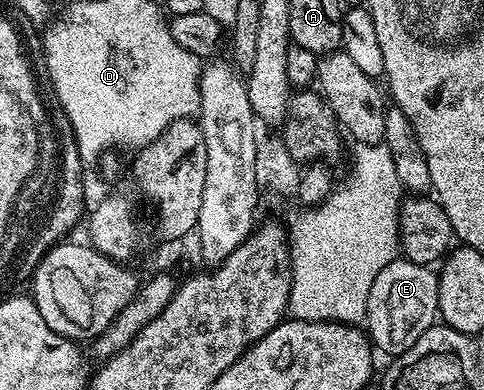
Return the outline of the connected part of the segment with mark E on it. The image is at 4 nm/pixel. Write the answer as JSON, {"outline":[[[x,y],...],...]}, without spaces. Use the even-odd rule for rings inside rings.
{"outline":[[[406,258],[393,259],[375,276],[375,284],[371,284],[371,292],[367,296],[364,325],[369,326],[368,337],[378,351],[386,350],[389,356],[396,356],[435,325],[439,318],[438,277],[434,269]]]}

